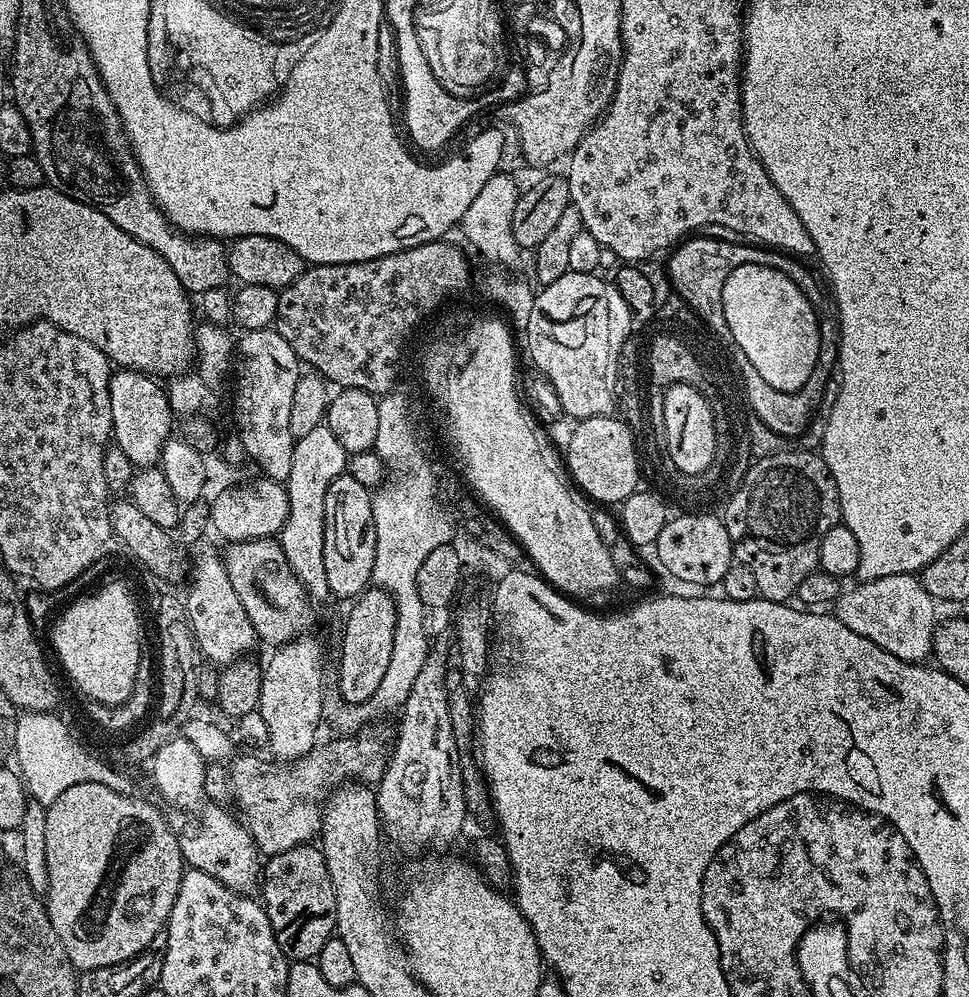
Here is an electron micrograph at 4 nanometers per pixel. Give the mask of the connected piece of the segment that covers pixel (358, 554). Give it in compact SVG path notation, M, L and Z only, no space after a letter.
M350 474L334 478L326 493L324 560L327 585L335 599L351 602L373 583L376 538L372 499L370 489Z

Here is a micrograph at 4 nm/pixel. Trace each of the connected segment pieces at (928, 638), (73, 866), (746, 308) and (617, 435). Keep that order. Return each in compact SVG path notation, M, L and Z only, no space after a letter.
M913 573L890 574L886 578L865 580L843 593L834 605L834 615L854 634L874 642L894 658L924 662L933 655L932 635L936 632L937 601Z
M98 782L70 786L47 809L46 907L54 934L62 938L72 967L85 973L134 959L154 942L154 934L165 931L174 898L178 898L178 886L182 886L186 865L177 829L168 825L167 818L150 801L110 790L110 786Z
M743 264L726 278L722 289L722 306L726 324L730 328L739 355L750 360L751 365L775 390L794 392L803 388L818 362L820 346L820 320L814 304L786 274L766 265Z
M616 416L586 418L575 427L568 440L568 460L566 456L566 468L570 476L572 472L575 487L585 497L593 496L601 505L619 505L630 493L637 491L639 484L636 483L642 480L631 430Z

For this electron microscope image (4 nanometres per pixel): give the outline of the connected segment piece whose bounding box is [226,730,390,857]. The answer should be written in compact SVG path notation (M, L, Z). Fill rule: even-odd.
M372 730L341 735L329 739L329 744L317 743L304 756L291 762L279 764L260 756L237 755L227 765L231 799L236 799L239 815L265 857L309 843L320 832L323 807L335 788L364 778L360 776L369 776L372 782L379 782L384 776L388 769L389 745L384 745L382 733L368 731Z

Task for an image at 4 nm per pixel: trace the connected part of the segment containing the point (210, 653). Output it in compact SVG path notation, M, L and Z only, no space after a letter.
M202 553L196 565L193 568L191 565L190 580L191 576L192 585L188 588L188 600L186 598L186 620L192 626L203 659L216 666L227 666L247 657L251 653L248 651L258 644L258 637L250 622L250 614L246 614L246 606L242 606L238 590L234 590L234 582L230 582L223 555Z

